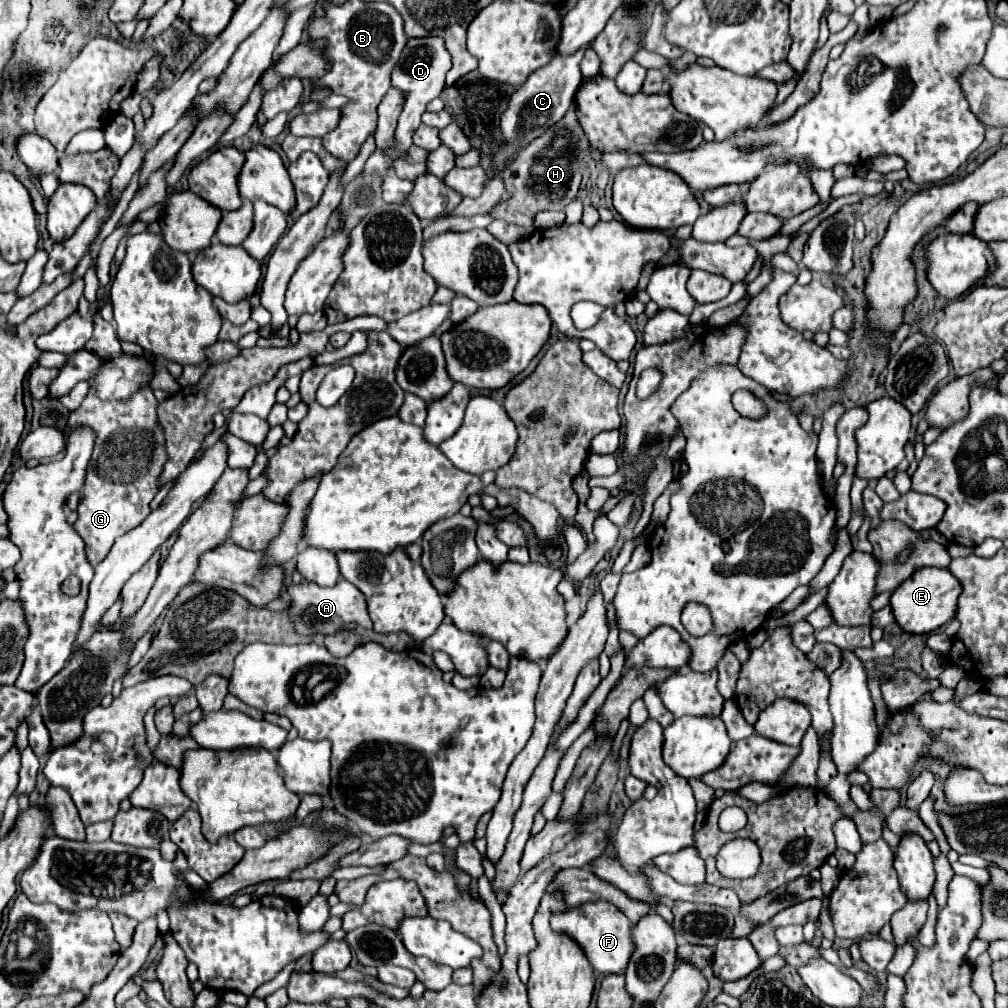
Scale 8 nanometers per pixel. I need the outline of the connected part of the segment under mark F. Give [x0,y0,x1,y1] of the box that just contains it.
[551,901,633,973]

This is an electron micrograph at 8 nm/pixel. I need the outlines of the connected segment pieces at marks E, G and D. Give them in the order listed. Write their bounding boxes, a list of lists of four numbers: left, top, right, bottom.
[[889,567,961,635],[67,389,165,567],[391,35,451,149]]

